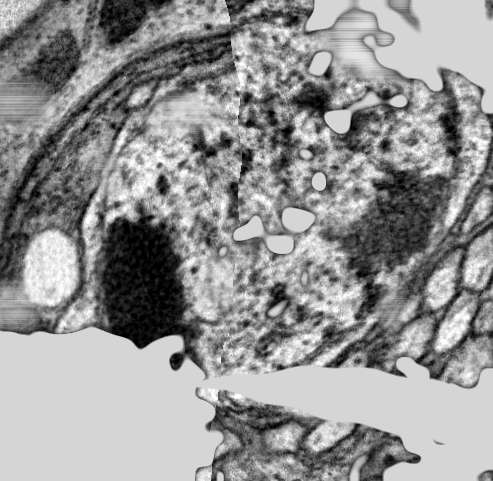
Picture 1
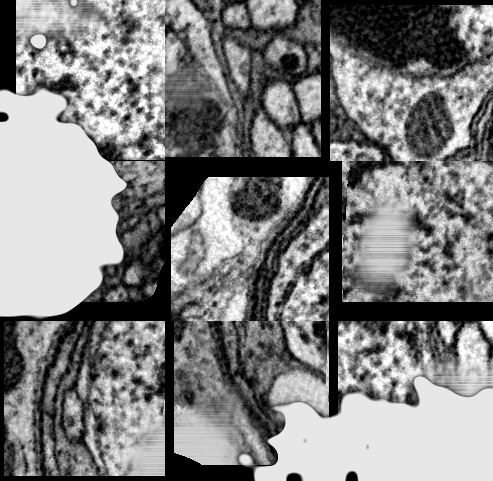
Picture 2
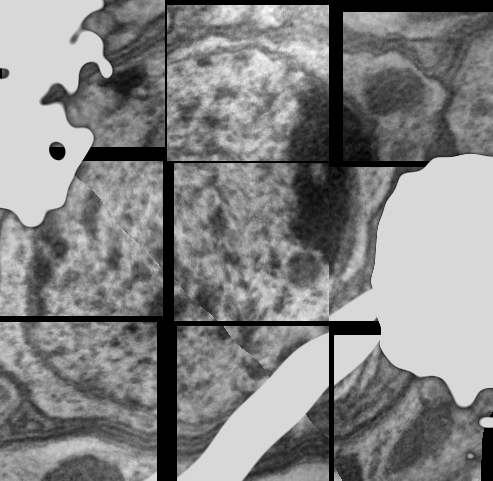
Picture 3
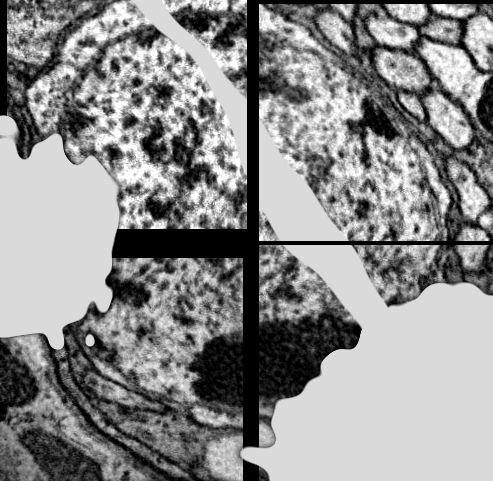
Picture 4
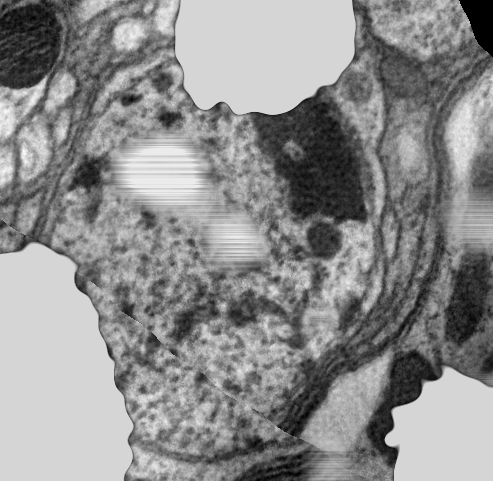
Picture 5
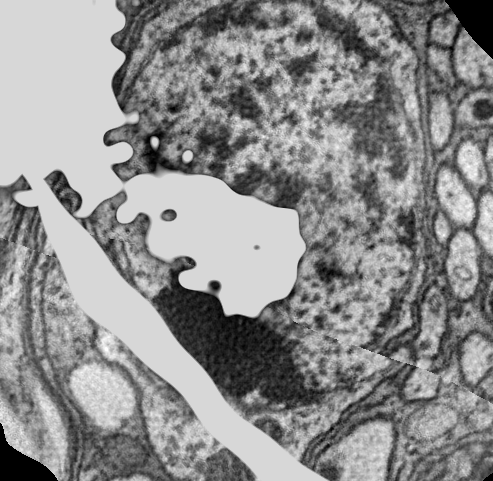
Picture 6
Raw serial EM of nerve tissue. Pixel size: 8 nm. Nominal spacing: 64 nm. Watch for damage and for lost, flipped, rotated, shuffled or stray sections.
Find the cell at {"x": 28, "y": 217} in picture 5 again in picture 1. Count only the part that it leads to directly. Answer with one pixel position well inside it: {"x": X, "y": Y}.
{"x": 485, "y": 202}

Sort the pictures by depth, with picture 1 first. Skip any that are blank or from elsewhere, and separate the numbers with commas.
1, 2, 6, 4, 3, 5

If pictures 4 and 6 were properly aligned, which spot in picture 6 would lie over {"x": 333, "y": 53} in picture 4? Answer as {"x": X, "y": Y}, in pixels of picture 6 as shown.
{"x": 422, "y": 147}

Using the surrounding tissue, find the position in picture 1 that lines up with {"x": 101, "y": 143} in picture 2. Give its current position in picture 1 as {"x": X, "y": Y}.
{"x": 188, "y": 314}

